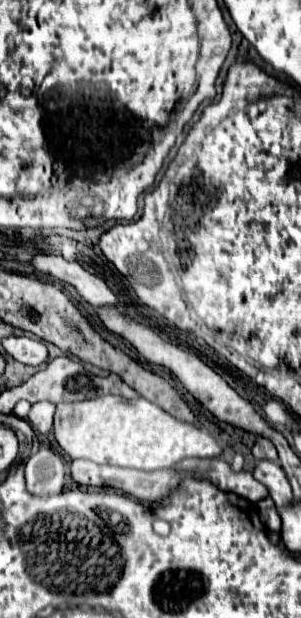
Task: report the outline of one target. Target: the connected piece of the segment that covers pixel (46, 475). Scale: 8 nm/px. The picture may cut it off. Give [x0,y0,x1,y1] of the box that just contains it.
[26,448,64,496]

